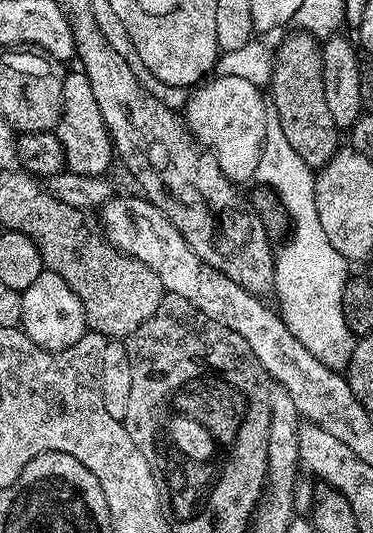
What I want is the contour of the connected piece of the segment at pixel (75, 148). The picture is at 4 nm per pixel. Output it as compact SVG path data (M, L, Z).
M82 71L68 72L63 78L63 113L59 117L57 136L67 156L66 168L77 175L104 176L113 165L113 146L107 134L101 111L97 111L97 99L93 99L93 87Z

